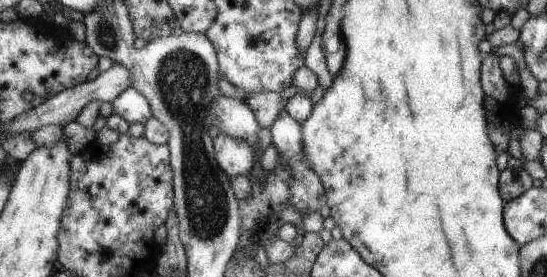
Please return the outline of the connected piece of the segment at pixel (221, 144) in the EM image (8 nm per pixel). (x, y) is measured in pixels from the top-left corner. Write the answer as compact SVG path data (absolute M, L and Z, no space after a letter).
M219 132L213 139L218 166L230 177L248 173L253 165L252 147L243 140Z

